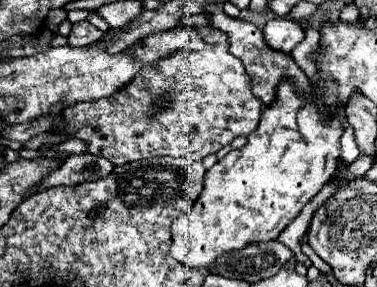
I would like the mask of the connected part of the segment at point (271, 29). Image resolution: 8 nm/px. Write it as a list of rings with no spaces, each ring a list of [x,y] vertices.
[[[275,17],[267,21],[263,35],[265,35],[265,43],[271,49],[277,49],[283,53],[291,53],[293,47],[305,39],[303,27],[289,17]]]

